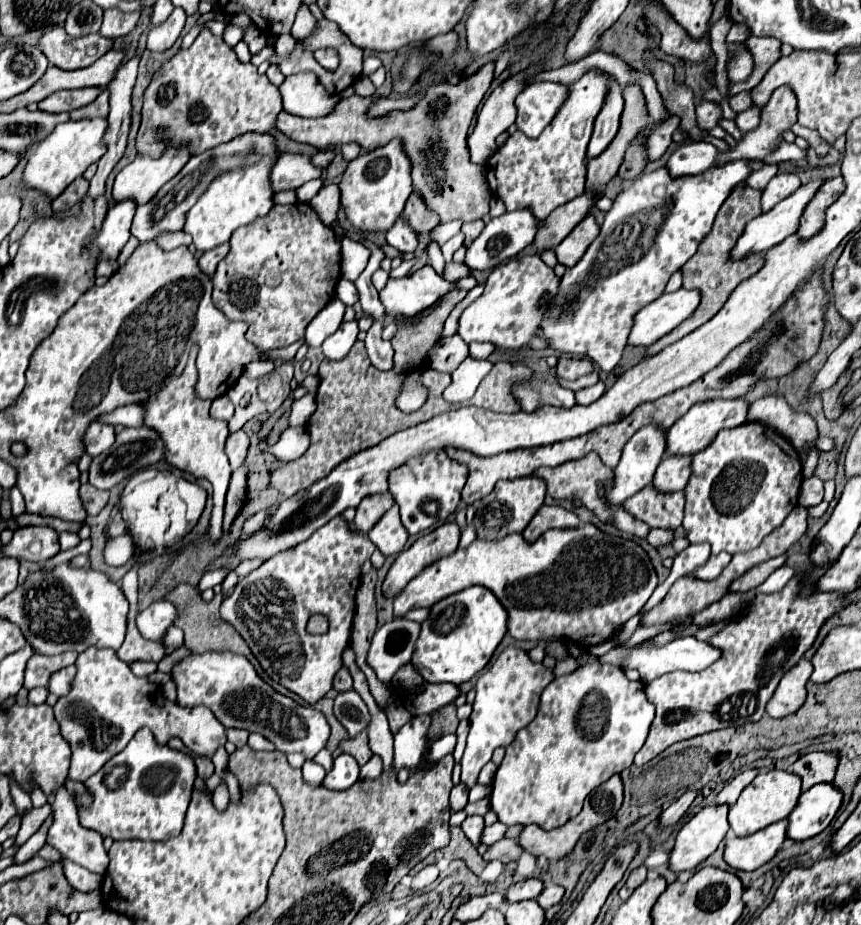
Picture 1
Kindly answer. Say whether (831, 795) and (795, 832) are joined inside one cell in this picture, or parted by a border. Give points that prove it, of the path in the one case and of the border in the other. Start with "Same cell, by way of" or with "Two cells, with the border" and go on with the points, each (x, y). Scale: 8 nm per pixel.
Same cell, by way of (812, 813)

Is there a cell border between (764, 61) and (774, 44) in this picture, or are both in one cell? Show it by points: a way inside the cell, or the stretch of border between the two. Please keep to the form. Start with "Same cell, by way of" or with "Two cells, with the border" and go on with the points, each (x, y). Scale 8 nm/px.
Same cell, by way of (770, 54)

